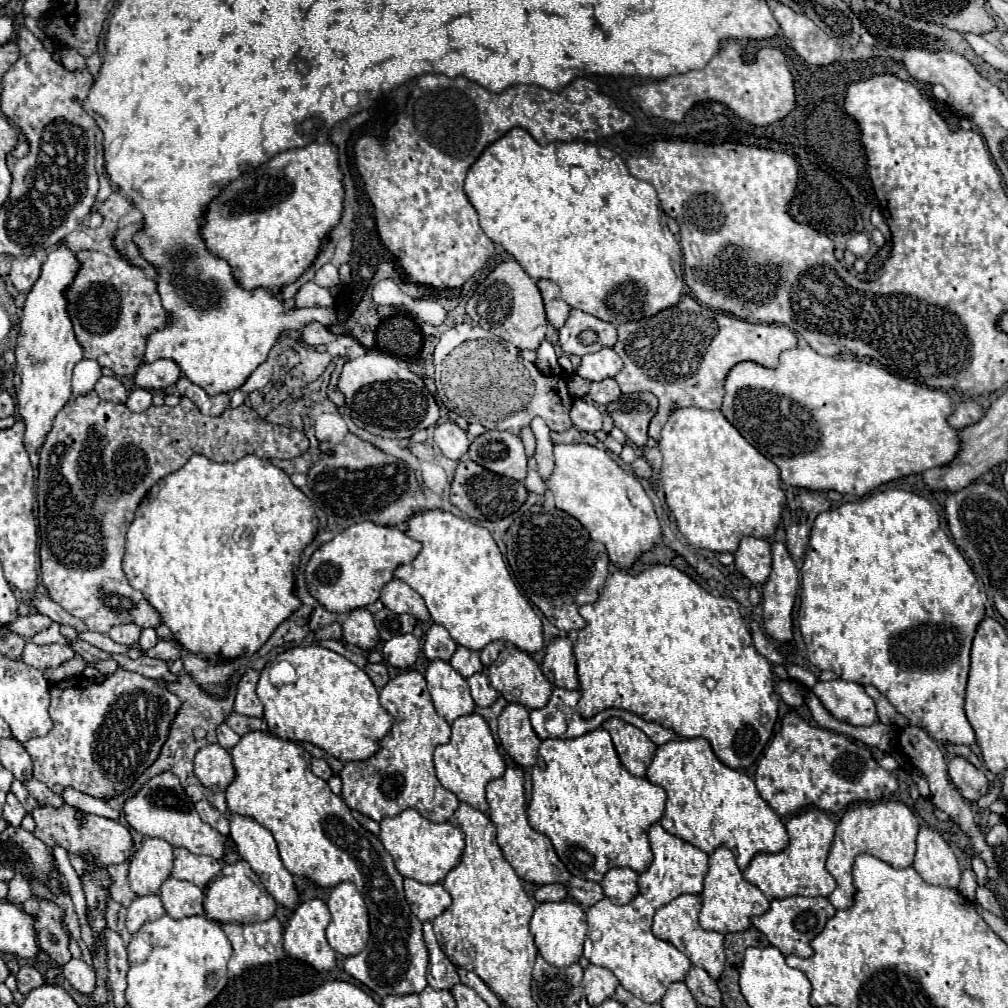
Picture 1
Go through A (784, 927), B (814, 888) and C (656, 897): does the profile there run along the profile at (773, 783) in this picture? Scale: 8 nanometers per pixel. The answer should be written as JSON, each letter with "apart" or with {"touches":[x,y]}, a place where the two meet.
{"A":"apart","B":{"touches":[813,807]},"C":"apart"}

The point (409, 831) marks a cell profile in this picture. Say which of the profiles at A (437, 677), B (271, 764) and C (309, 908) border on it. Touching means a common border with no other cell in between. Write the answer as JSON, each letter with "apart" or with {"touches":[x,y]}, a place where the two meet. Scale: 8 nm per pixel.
{"A":"apart","B":{"touches":[391,857]},"C":"apart"}

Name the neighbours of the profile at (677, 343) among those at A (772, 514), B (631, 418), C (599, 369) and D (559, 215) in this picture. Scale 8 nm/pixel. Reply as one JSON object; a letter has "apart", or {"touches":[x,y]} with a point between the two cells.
{"A":{"touches":[698,407]},"B":{"touches":[657,408]},"C":{"touches":[621,359]},"D":{"touches":[655,314]}}

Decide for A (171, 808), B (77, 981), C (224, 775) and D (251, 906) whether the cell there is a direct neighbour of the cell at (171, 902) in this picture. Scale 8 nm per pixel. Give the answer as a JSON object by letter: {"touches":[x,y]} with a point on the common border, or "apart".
{"A":"apart","B":"apart","C":"apart","D":{"touches":[202,902]}}

